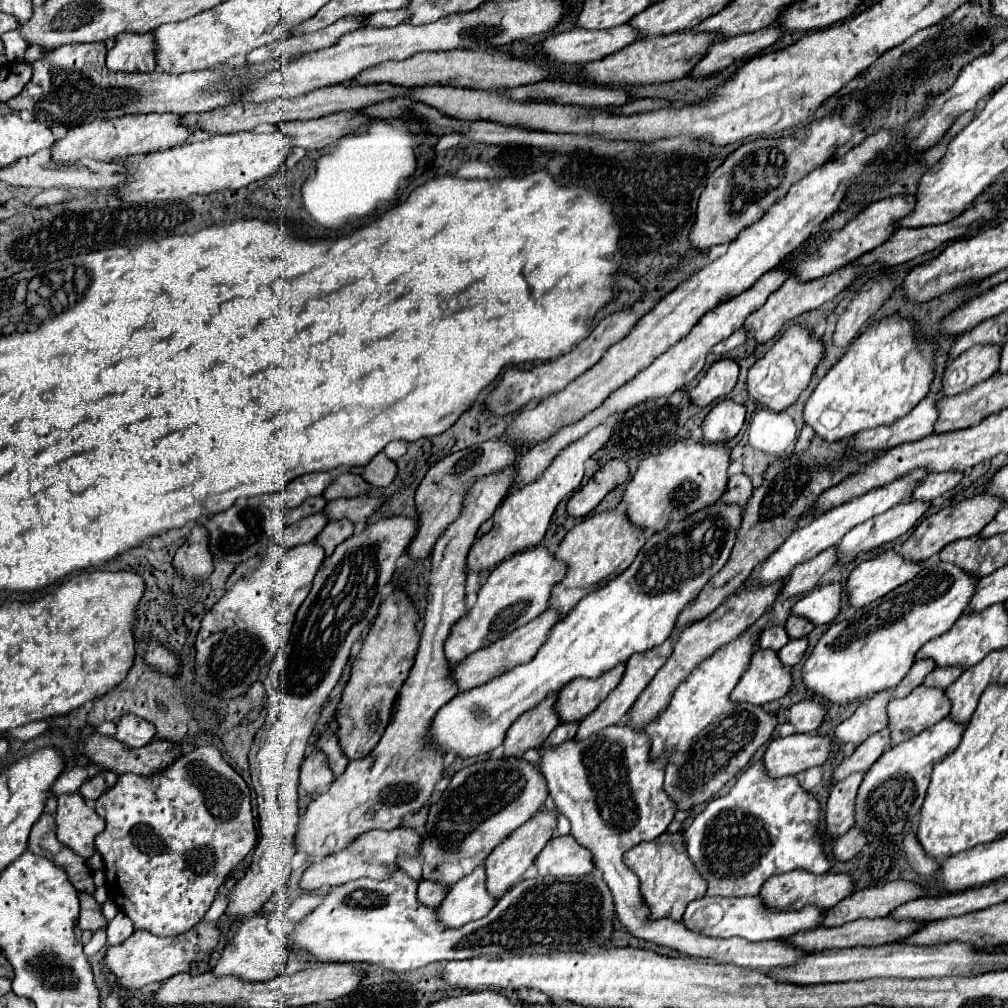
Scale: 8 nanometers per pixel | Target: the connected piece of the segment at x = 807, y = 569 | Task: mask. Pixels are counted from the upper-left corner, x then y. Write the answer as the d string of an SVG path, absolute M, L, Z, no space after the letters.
M828 548L820 552L820 556L812 558L812 562L804 562L804 566L796 566L792 572L792 578L788 578L780 590L780 596L794 598L808 594L816 584L818 578L836 566L836 552L834 548Z

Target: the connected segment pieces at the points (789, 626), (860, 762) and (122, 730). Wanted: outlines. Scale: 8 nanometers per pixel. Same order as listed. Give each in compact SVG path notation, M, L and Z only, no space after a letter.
M790 616L790 618L786 620L786 626L784 626L784 628L786 628L788 638L790 638L790 640L796 640L796 638L808 636L808 634L812 632L814 624L808 622L808 620L804 620L804 618L800 618L800 616Z
M880 730L878 734L870 736L864 744L860 744L854 750L852 756L842 760L842 764L834 768L832 784L840 782L842 778L846 778L846 776L850 776L854 772L868 770L868 766L872 766L872 762L876 762L876 758L880 758L880 754L884 754L886 746L888 746L888 730Z
M122 714L116 720L116 740L124 742L126 746L144 746L148 744L156 734L156 728L134 714Z

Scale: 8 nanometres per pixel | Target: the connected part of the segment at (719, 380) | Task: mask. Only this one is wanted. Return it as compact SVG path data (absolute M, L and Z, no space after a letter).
M722 358L708 368L698 386L690 392L690 398L696 406L704 408L714 400L726 396L736 386L736 380L738 380L738 364L730 358Z

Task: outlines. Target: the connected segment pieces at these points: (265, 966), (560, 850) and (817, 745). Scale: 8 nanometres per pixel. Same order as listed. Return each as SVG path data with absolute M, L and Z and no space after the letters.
M258 914L258 916L242 920L236 936L232 938L232 942L226 944L216 966L210 972L214 976L236 976L240 980L264 982L282 974L286 962L288 962L288 948L282 942L282 950L280 950L280 942L266 930L266 918Z
M572 834L552 838L536 856L534 864L540 876L584 876L592 872L592 854L582 848Z
M792 734L770 742L764 768L770 778L794 776L812 766L822 766L830 754L830 738L814 734Z

